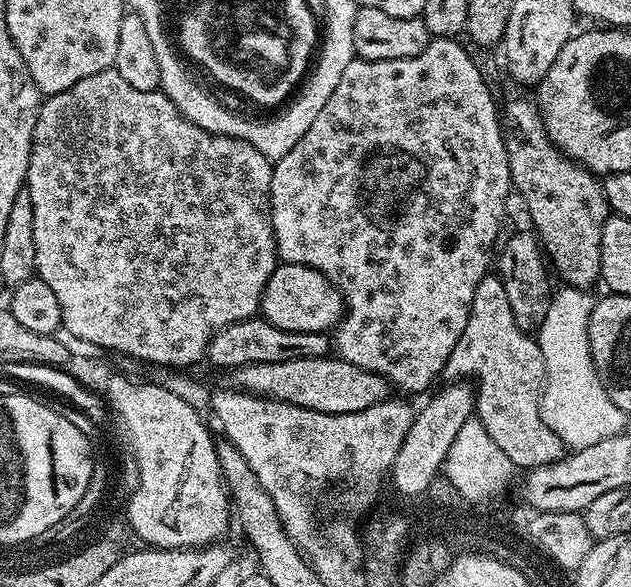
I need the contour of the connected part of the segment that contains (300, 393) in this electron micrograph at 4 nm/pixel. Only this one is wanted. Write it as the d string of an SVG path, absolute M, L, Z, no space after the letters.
M303 357L243 365L232 368L228 375L236 390L249 395L262 395L264 399L278 399L281 403L332 415L359 413L391 395L391 384L386 379L336 357Z

